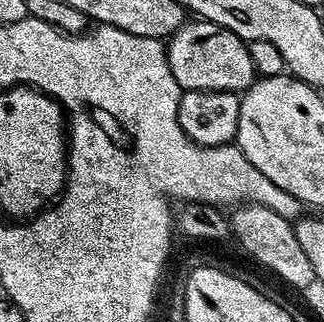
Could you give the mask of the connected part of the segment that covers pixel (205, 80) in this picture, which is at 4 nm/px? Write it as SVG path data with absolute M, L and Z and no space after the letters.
M201 18L180 25L166 44L168 66L178 87L187 92L243 93L256 79L247 41L241 40L232 30Z

